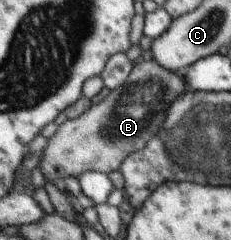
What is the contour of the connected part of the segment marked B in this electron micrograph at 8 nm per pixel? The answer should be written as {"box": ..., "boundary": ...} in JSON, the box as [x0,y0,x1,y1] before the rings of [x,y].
{"box":[38,57,187,181],"boundary":[[[153,57],[134,61],[123,85],[83,115],[66,120],[48,139],[43,158],[38,162],[46,181],[77,178],[85,172],[119,173],[127,157],[146,147],[167,125],[169,107],[177,96],[187,91],[180,73],[163,69]]]}

